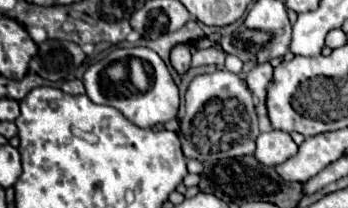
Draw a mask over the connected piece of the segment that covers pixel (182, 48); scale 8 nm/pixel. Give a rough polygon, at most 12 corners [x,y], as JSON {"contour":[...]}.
{"contour":[[189,45],[171,51],[171,65],[179,75],[191,67]]}

